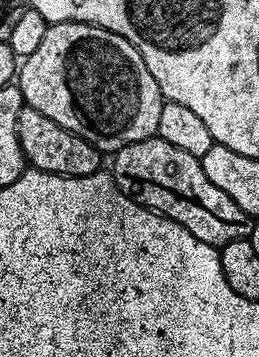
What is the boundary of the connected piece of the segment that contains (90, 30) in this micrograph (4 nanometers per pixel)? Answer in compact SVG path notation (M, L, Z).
M85 22L51 23L42 44L19 63L18 85L27 105L101 152L115 152L153 137L165 104L138 48L106 28Z

